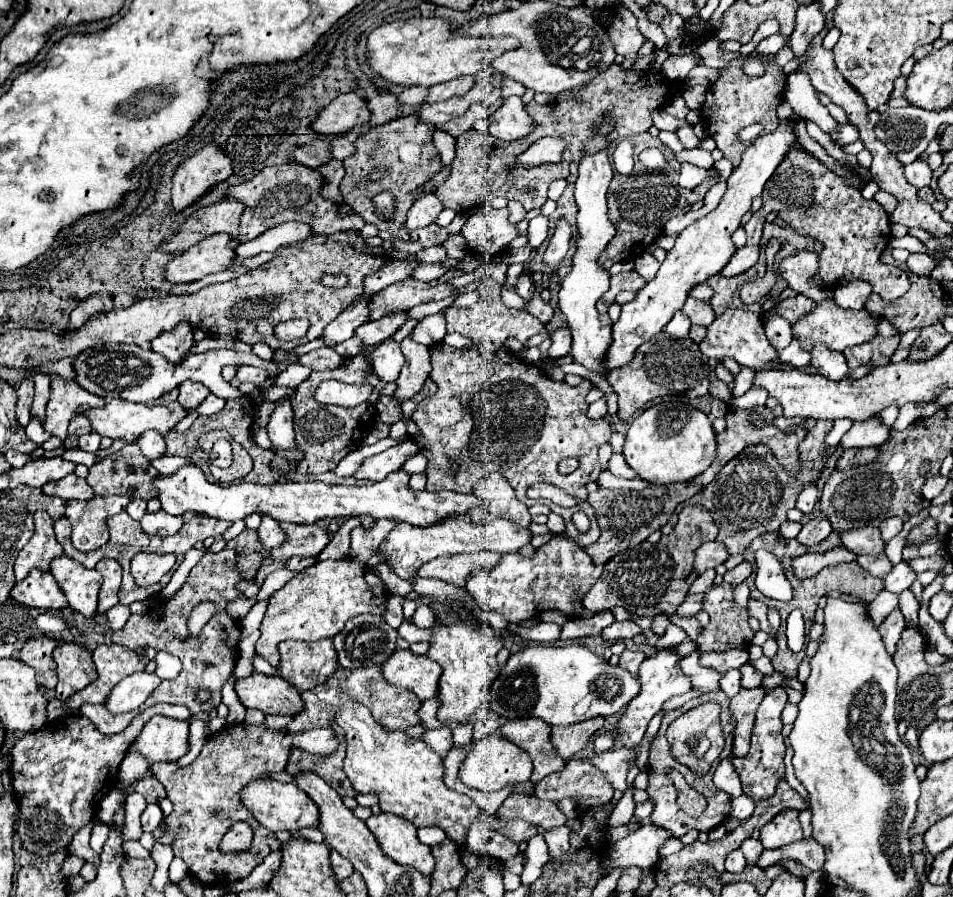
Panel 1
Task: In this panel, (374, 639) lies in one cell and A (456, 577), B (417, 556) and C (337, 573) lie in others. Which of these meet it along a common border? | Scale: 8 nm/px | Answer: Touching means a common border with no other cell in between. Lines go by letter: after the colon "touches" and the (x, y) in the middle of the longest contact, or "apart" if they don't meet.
A: apart
B: apart
C: touches (356, 616)

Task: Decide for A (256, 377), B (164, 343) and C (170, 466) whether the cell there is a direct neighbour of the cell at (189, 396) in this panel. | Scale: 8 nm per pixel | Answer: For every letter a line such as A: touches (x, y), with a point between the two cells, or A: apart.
A: apart
B: apart
C: apart

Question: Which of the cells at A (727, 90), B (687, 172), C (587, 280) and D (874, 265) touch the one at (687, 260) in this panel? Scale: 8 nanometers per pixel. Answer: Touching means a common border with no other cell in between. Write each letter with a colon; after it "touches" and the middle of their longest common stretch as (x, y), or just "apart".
A: touches (742, 154)
B: apart
C: touches (607, 349)
D: touches (776, 168)

